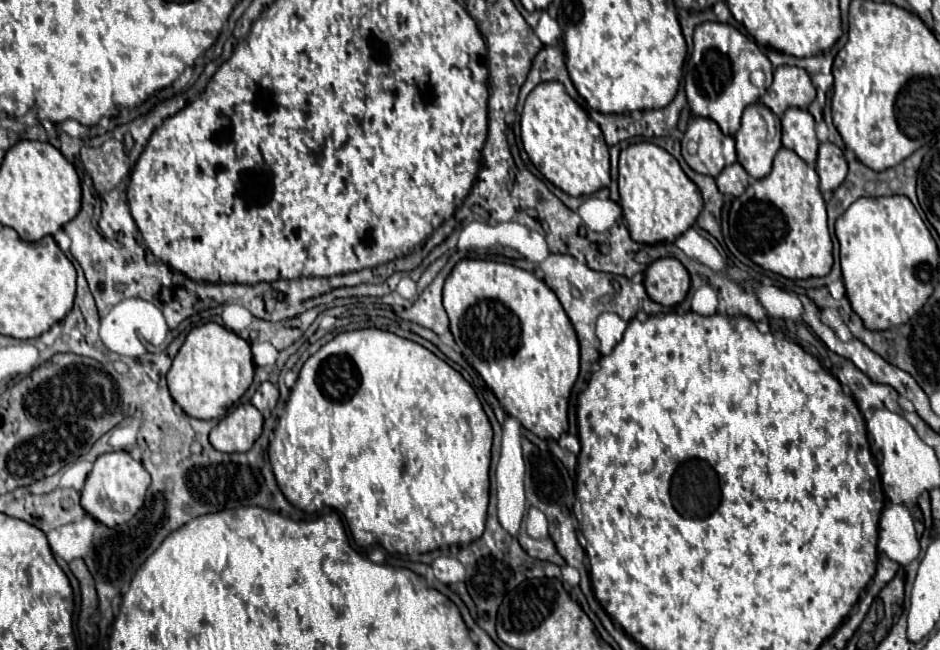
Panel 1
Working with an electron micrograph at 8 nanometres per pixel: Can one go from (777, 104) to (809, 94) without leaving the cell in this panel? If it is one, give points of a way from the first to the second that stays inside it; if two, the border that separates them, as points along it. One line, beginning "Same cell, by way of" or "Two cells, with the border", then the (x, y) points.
Same cell, by way of (799, 99)

